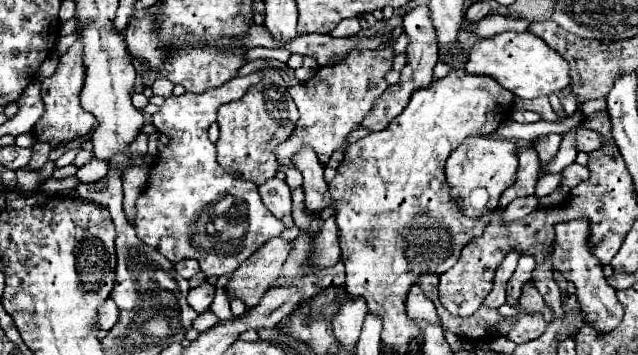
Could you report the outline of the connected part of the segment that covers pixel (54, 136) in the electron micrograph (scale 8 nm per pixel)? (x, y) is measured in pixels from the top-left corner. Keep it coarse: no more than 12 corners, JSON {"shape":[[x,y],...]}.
{"shape":[[82,32],[42,80],[40,142],[66,144],[92,130],[80,104]]}

